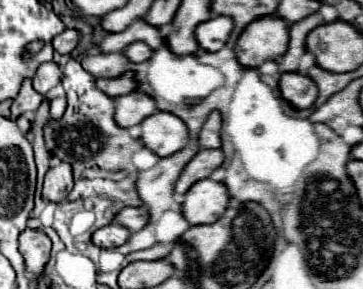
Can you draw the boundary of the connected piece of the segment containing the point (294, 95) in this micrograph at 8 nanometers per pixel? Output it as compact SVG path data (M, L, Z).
M283 73L279 81L281 97L295 109L307 109L317 99L317 85L299 73Z

